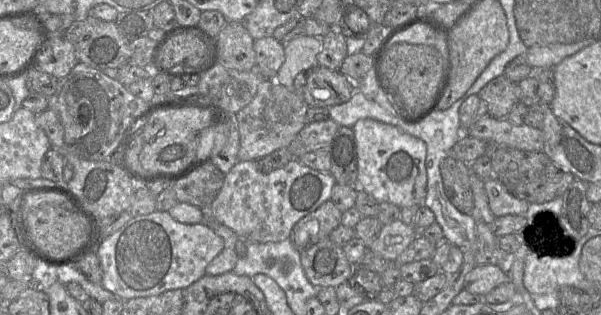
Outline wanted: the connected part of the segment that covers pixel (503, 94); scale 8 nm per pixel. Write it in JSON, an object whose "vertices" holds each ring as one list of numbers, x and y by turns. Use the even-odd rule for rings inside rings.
{"vertices":[[504,75,488,82,479,92,478,97,490,117,507,119,508,114,519,102,519,87]]}

